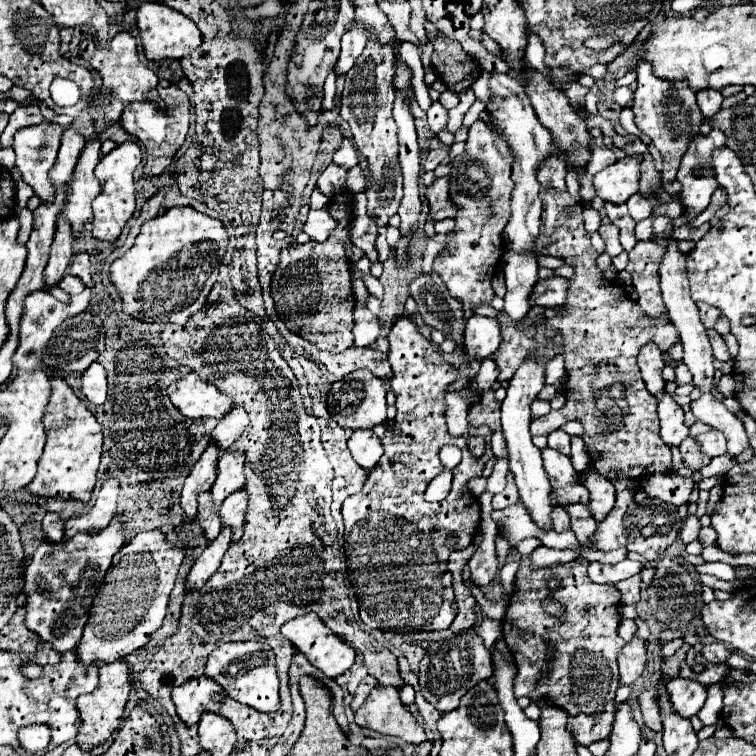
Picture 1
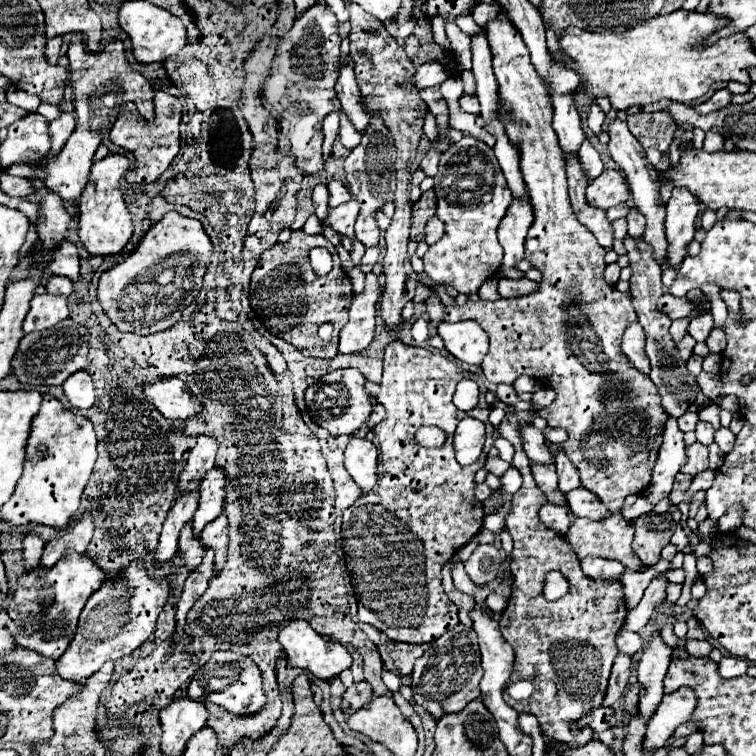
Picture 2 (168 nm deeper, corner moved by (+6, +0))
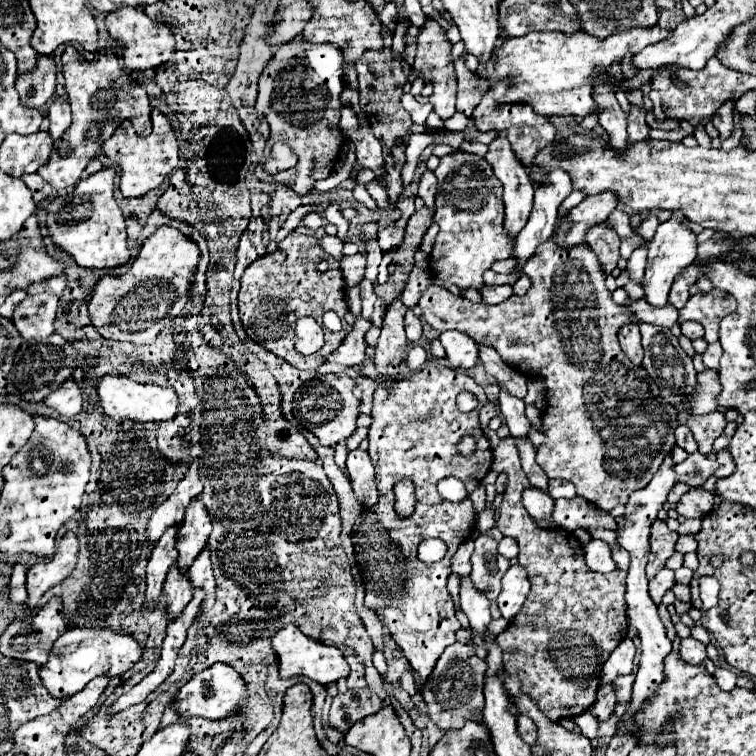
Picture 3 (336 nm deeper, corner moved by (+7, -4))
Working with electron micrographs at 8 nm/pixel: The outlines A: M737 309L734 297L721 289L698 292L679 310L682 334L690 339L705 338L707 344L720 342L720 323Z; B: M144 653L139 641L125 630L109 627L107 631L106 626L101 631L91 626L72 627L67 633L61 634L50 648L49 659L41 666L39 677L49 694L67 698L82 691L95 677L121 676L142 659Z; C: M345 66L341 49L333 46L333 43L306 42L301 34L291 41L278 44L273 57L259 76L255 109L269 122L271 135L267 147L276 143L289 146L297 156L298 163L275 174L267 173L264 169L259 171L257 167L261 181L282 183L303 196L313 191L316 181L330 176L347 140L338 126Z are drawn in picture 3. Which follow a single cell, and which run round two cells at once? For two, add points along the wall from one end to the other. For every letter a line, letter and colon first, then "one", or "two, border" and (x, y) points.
A: two, border (680, 323), (685, 320), (698, 322), (702, 326), (704, 337)
B: one
C: one

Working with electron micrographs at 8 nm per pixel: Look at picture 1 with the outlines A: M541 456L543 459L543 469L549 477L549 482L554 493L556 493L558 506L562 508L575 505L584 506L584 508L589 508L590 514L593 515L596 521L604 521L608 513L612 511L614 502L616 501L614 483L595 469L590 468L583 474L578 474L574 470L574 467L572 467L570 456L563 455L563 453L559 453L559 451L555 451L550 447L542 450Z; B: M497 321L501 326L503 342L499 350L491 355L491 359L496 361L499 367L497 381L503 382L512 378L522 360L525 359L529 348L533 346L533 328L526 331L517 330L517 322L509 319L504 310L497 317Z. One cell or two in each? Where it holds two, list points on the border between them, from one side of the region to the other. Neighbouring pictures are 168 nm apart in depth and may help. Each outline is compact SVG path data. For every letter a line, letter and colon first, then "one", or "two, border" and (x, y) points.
A: two, border (580, 475), (580, 481), (587, 488), (590, 496), (589, 507)
B: one

